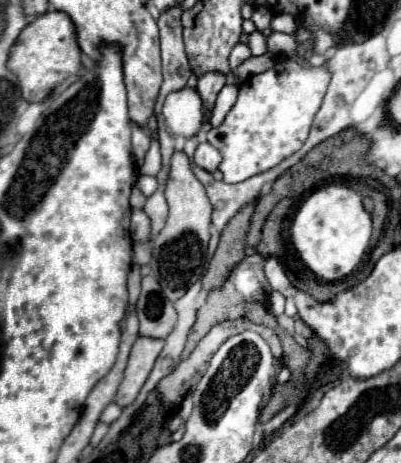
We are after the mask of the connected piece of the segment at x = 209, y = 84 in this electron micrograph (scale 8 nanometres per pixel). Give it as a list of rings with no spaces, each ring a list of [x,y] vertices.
[[[207,73],[207,75],[199,77],[197,93],[203,101],[205,115],[207,115],[207,111],[211,111],[215,107],[215,99],[217,99],[219,91],[223,89],[223,85],[225,85],[225,75],[221,75],[221,73]]]

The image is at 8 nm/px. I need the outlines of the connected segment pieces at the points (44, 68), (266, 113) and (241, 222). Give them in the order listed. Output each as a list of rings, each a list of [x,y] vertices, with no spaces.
[[[49,11],[31,21],[19,35],[19,43],[11,49],[7,67],[17,75],[23,97],[31,103],[43,103],[55,87],[65,79],[77,77],[81,71],[81,51],[77,45],[75,25],[61,11]]]
[[[281,57],[273,69],[243,81],[237,103],[225,121],[207,135],[209,143],[217,147],[223,157],[219,170],[213,173],[214,178],[223,178],[225,183],[241,183],[257,173],[269,171],[287,155],[299,151],[321,107],[329,79],[331,75],[325,67],[303,67],[289,57]]]
[[[253,203],[243,207],[227,225],[221,235],[219,249],[209,261],[209,271],[203,277],[203,287],[207,291],[223,285],[229,271],[245,257],[245,235],[249,231],[249,219],[253,215]]]

